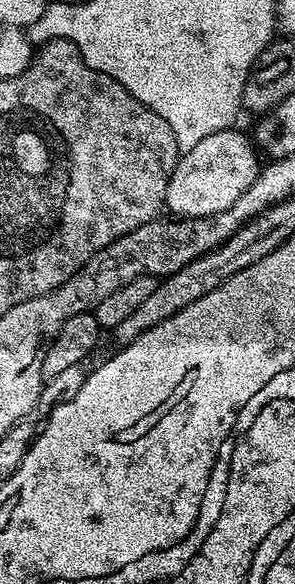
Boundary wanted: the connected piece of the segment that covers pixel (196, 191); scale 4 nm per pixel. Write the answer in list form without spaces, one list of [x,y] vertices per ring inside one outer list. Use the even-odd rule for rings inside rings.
[[[236,127],[224,128],[203,138],[203,142],[191,146],[191,150],[180,153],[171,182],[167,182],[164,203],[174,217],[186,220],[219,214],[219,210],[227,210],[227,206],[232,206],[247,191],[247,186],[255,182],[263,167],[262,161],[257,161],[258,149],[246,133],[245,137],[237,131]]]

